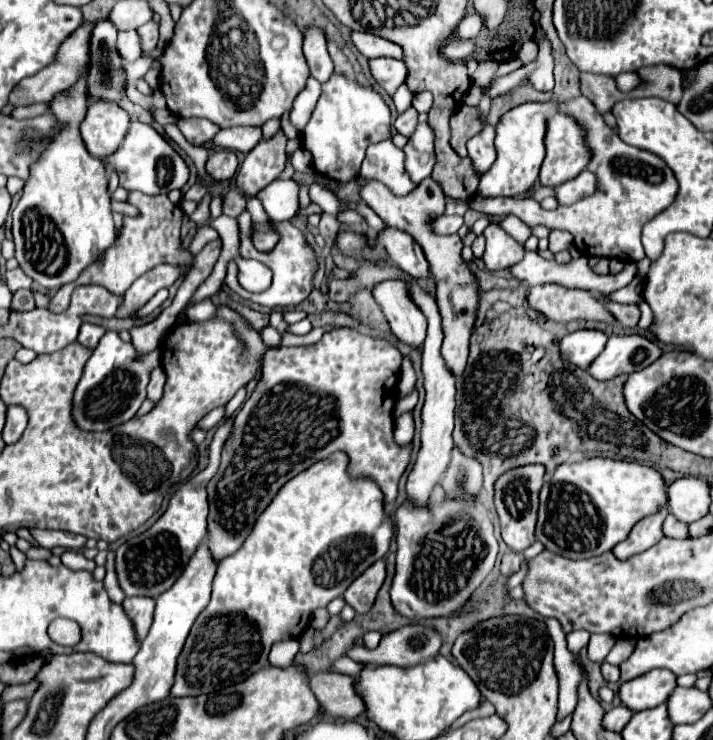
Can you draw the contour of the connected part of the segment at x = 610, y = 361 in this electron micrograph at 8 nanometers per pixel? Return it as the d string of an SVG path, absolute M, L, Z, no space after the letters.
M632 334L632 336L610 336L606 348L600 356L586 368L596 380L612 380L620 374L632 374L644 370L660 358L660 348L656 342Z

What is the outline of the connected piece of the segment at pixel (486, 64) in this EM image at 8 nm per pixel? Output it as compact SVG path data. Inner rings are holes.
M493 59L480 62L471 76L471 81L473 81L474 85L484 86L495 76L498 66L499 63Z

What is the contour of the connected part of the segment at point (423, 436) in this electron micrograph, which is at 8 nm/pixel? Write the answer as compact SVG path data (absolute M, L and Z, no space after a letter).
M406 282L406 288L410 292L410 298L414 298L414 304L418 304L418 308L422 310L422 314L428 320L428 334L426 334L426 342L424 342L424 356L422 356L422 376L424 376L424 390L426 390L426 398L424 398L424 406L422 406L422 432L420 432L420 452L416 458L416 464L412 466L410 474L408 474L408 482L406 482L406 494L408 500L414 506L426 506L432 488L440 482L448 462L450 462L450 450L452 450L452 430L454 430L454 396L456 396L456 388L454 388L454 374L448 370L442 354L440 354L440 346L442 346L442 318L436 306L436 300L432 294L424 292L416 282Z

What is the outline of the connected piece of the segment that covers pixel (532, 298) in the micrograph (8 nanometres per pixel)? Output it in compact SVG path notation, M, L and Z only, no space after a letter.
M558 284L534 286L528 296L528 304L556 322L570 320L600 320L614 322L612 314L592 298L586 290L570 290Z

